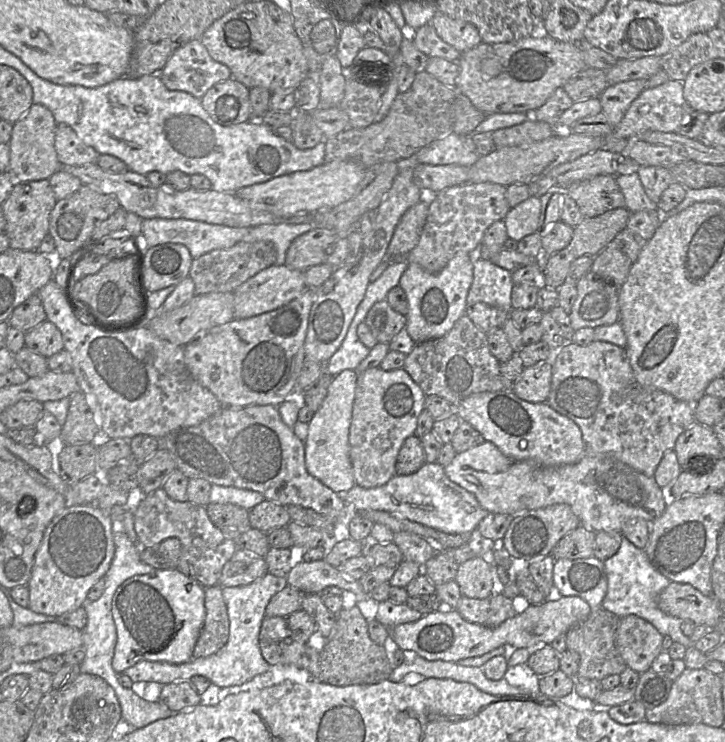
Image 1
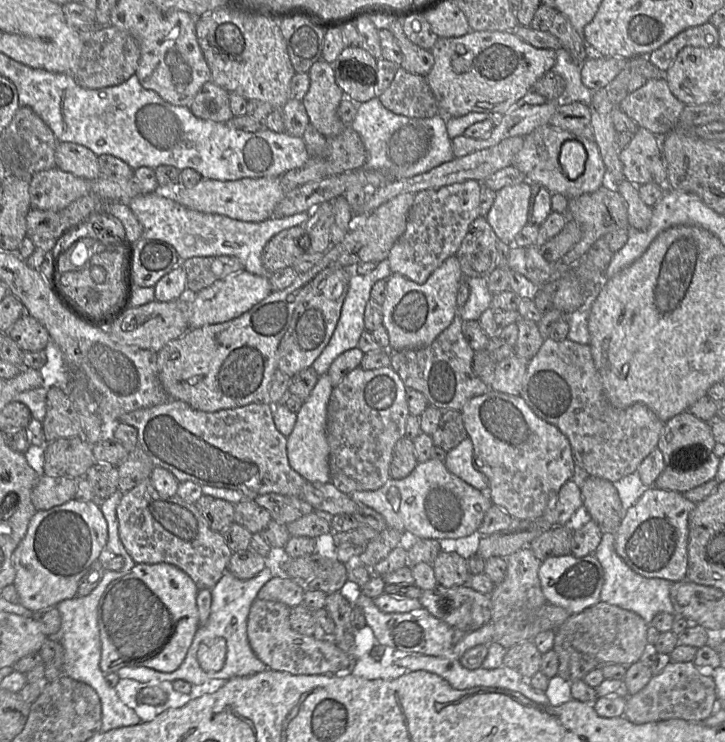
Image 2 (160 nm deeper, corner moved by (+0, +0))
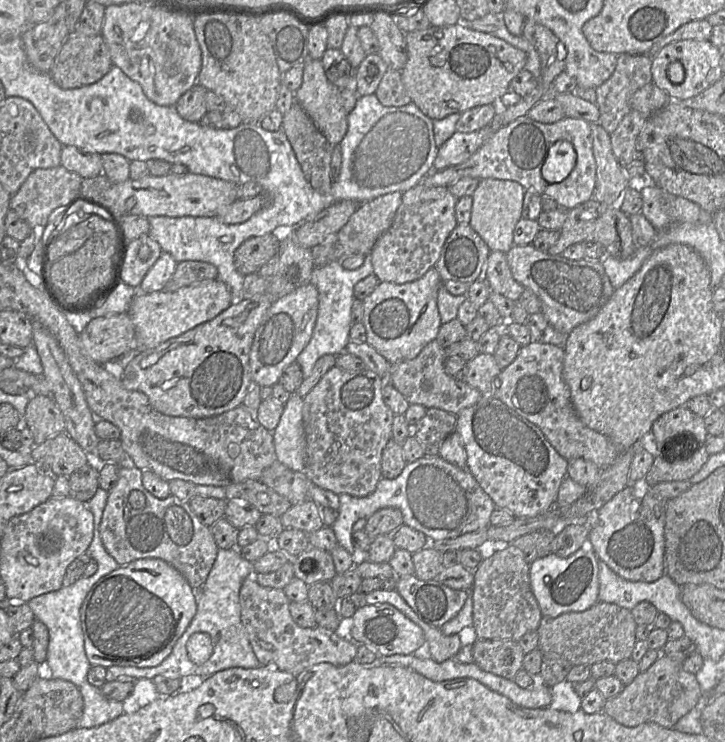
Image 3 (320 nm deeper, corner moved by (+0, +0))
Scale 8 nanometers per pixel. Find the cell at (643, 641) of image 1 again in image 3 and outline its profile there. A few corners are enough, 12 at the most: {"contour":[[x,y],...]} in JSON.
{"contour":[[597,601],[543,617],[538,649],[573,666],[631,658],[631,610]]}

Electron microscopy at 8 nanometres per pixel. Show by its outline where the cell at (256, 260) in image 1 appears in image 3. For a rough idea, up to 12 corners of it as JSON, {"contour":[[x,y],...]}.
{"contour":[[181,261],[162,291],[217,278],[203,261]]}

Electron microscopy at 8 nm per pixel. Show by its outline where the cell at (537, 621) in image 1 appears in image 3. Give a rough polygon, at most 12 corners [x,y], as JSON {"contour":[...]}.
{"contour":[[365,605],[352,637],[379,657],[410,655],[422,629],[394,606]]}

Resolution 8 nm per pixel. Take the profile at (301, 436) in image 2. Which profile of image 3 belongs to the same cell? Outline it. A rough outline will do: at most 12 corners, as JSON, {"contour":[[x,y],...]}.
{"contour":[[291,394],[272,431],[277,460],[302,471],[303,398]]}

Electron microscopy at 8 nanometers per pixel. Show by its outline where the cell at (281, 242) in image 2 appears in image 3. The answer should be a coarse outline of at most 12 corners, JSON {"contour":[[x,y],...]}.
{"contour":[[274,233],[251,237],[234,252],[234,265],[248,275],[278,255]]}

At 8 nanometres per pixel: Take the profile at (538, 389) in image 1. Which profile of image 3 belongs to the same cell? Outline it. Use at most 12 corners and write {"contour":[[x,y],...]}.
{"contour":[[493,354],[466,362],[461,380],[483,395],[500,386]]}

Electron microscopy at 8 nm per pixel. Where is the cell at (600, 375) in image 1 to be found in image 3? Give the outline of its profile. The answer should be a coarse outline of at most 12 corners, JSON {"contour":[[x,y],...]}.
{"contour":[[533,341],[493,396],[567,461],[600,469],[621,451],[577,415],[563,347]]}

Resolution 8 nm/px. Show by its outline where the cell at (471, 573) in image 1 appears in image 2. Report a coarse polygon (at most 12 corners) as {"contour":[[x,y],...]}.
{"contour":[[441,552],[432,564],[438,585],[464,586],[472,576],[467,559]]}

